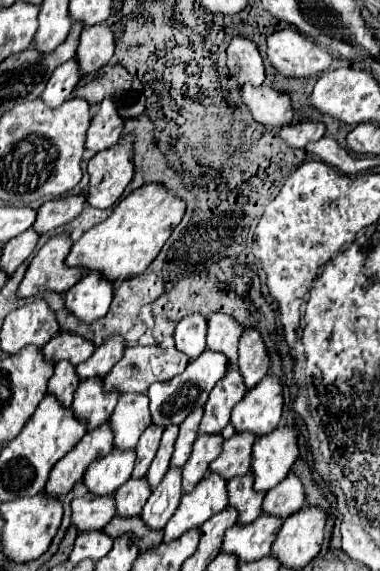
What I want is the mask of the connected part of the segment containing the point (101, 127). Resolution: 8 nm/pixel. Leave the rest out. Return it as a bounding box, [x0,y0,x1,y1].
[85,99,123,153]

